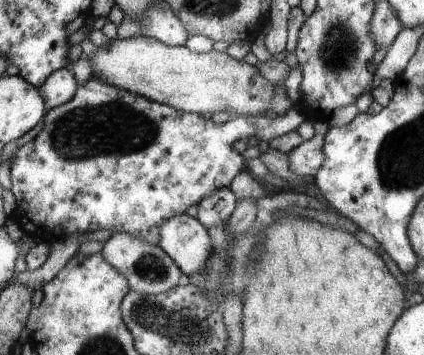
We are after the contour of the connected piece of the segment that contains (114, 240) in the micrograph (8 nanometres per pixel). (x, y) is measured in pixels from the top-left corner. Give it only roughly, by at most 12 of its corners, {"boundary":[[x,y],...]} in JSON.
{"boundary":[[115,233],[100,251],[130,291],[161,296],[182,270],[160,246]]}

